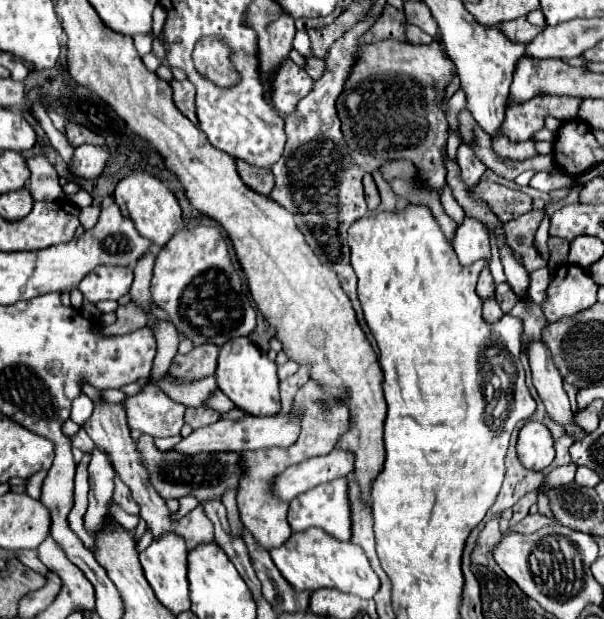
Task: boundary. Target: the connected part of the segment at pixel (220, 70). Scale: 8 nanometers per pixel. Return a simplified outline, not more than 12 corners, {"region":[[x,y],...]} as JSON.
{"region":[[203,38],[195,66],[217,86],[231,86],[237,72],[229,48]]}

